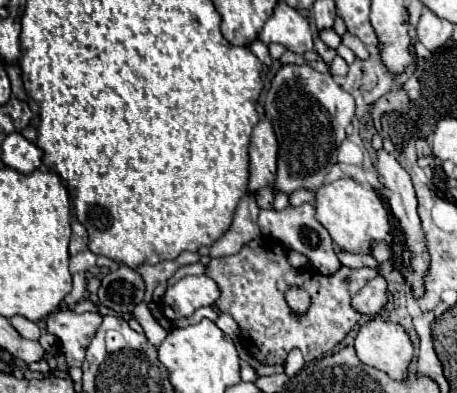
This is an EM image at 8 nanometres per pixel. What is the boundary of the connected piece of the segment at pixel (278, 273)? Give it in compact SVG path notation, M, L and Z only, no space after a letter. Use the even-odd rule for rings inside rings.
M255 238L233 256L213 258L207 266L207 276L219 284L221 296L215 304L239 324L247 342L247 352L261 364L273 366L283 364L291 348L301 348L305 360L321 358L325 352L333 350L359 322L361 314L351 306L351 298L375 276L375 270L341 266L331 276L321 276L319 272L311 274L303 268L295 270L289 266L287 252L279 242L271 238ZM289 286L307 290L311 300L315 300L305 314L295 314L289 308L285 300L285 290Z

